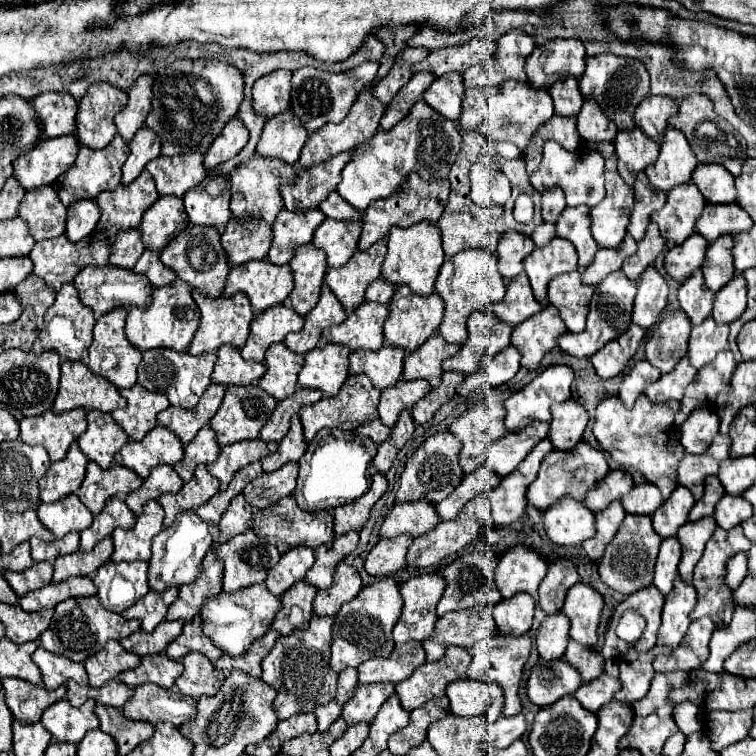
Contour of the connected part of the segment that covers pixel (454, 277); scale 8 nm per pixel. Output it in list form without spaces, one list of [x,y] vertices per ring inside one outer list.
[[[467,249],[447,259],[439,271],[435,281],[435,291],[445,303],[445,317],[439,325],[439,333],[447,343],[463,345],[467,341],[467,319],[473,311],[491,305],[493,301],[503,301],[505,297],[505,281],[497,271],[497,261],[487,249]]]

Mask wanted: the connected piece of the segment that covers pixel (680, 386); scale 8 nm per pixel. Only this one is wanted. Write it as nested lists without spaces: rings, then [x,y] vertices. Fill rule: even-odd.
[[[683,357],[677,363],[677,367],[671,373],[661,375],[661,379],[655,385],[651,385],[645,391],[645,395],[651,399],[653,405],[663,405],[663,403],[667,403],[671,399],[681,401],[687,385],[693,383],[695,377],[697,377],[697,369],[693,369],[691,363],[689,363],[689,359]]]

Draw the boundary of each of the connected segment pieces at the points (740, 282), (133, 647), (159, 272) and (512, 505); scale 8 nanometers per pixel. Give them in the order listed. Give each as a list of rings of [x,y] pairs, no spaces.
[[[741,275],[733,277],[725,289],[715,293],[713,301],[713,319],[717,323],[733,323],[743,315],[747,307],[747,285]]]
[[[161,621],[153,633],[135,631],[129,637],[125,637],[121,645],[125,647],[125,651],[135,653],[139,657],[163,653],[165,647],[181,633],[181,627],[183,621]]]
[[[145,249],[145,253],[141,255],[141,259],[135,263],[133,271],[145,275],[155,289],[157,289],[157,287],[171,285],[171,283],[177,279],[177,275],[159,261],[159,253],[153,253],[153,251],[149,251],[149,249]]]
[[[547,439],[537,443],[525,457],[525,461],[521,461],[521,465],[513,473],[509,473],[509,477],[503,477],[501,483],[489,493],[489,507],[497,527],[511,525],[523,515],[527,507],[525,489],[535,481],[539,463],[551,451],[553,445]]]

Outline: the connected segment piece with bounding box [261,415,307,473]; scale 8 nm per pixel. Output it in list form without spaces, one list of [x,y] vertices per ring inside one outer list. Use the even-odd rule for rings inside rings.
[[[295,415],[291,419],[291,429],[289,433],[285,435],[285,439],[279,443],[279,449],[269,455],[269,457],[263,457],[261,459],[261,465],[263,465],[263,471],[269,473],[269,471],[275,471],[275,469],[281,469],[285,463],[289,461],[297,461],[305,451],[305,439],[303,439],[303,427],[301,427],[301,421],[299,421],[299,415]]]

